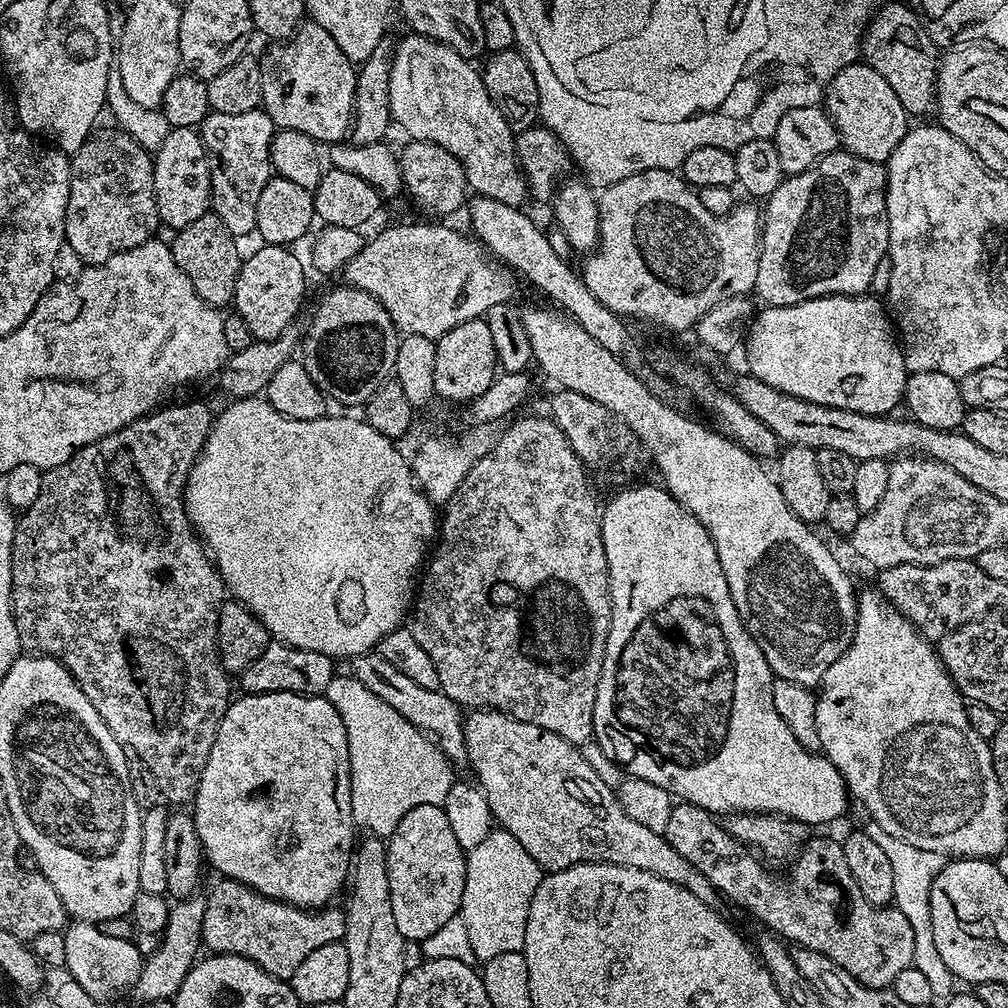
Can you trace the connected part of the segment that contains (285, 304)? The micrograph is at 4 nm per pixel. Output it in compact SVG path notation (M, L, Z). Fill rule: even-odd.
M264 244L240 265L234 312L250 326L256 340L273 340L293 327L292 319L304 304L304 268L292 251L282 244Z

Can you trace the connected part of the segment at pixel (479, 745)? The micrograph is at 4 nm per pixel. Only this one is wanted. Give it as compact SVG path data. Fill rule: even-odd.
M482 708L467 713L464 721L464 750L467 763L472 763L472 768L476 771L477 778L475 777L475 779L478 781L478 787L483 792L486 802L490 802L493 821L503 831L514 834L514 838L518 838L518 842L522 842L523 848L526 849L526 854L530 854L530 858L534 858L534 862L538 862L545 873L561 872L569 868L570 865L579 863L617 864L618 866L633 868L634 870L646 870L666 882L674 882L674 886L685 888L690 894L694 894L694 898L698 898L703 904L716 906L719 905L718 902L721 903L722 897L716 891L716 887L694 865L686 862L686 858L682 858L682 854L678 854L678 850L674 850L674 846L670 846L670 842L663 834L650 830L647 826L642 826L642 822L634 822L634 818L630 818L630 814L626 814L626 810L622 810L614 788L607 785L606 782L602 782L598 774L590 768L589 762L586 762L586 759L583 758L581 749L577 745L571 744L568 740L563 740L562 737L550 730L542 730L530 722L516 720L513 716L508 716L504 712L494 712L491 708Z

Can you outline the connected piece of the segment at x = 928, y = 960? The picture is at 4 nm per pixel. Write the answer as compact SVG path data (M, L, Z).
M878 826L871 829L874 842L882 846L882 851L886 853L886 858L890 858L890 867L894 869L894 894L892 895L894 906L910 921L910 926L914 926L914 958L913 965L922 970L922 974L930 982L931 988L937 998L947 998L954 991L954 977L952 971L942 962L942 954L934 946L934 930L930 922L930 896L932 894L932 883L944 868L946 860L943 855L934 850L922 850L918 846L912 846L902 842L902 838L894 838L886 830Z

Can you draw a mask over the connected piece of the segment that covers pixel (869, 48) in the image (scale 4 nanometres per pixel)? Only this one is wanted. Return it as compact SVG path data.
M881 3L878 11L868 21L862 37L862 60L869 64L898 94L898 102L916 118L923 112L931 113L936 103L936 70L938 67L938 45L926 31L916 11L907 3Z

